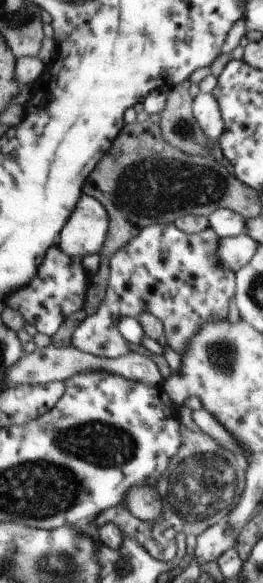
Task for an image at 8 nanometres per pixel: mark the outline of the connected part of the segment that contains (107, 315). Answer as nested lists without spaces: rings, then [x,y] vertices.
[[[153,223],[143,227],[130,242],[117,250],[108,261],[108,282],[105,296],[93,316],[85,316],[74,329],[70,346],[77,350],[109,358],[119,358],[128,351],[128,342],[118,333],[116,324],[121,317],[133,317],[149,312],[162,322],[166,342],[176,353],[187,349],[189,342],[207,321],[222,321],[227,316],[227,305],[234,296],[235,277],[233,271],[219,266],[217,262],[218,236],[208,226],[199,234],[188,235],[173,223]]]

